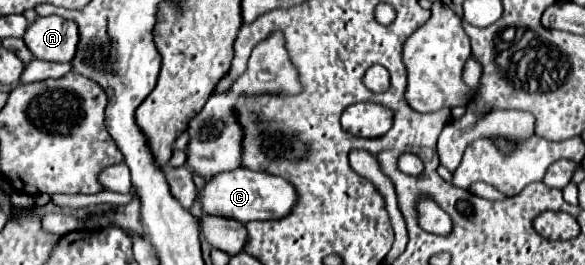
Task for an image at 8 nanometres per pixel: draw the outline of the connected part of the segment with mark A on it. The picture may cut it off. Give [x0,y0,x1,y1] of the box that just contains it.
[25,16,79,62]

